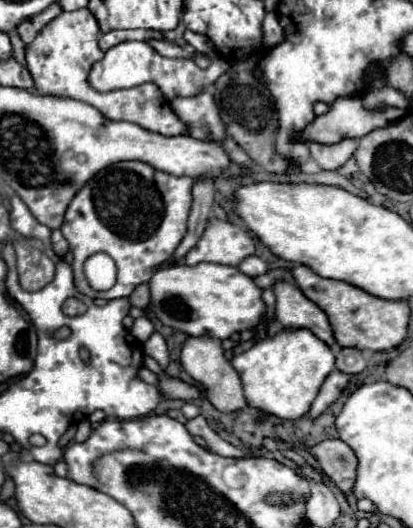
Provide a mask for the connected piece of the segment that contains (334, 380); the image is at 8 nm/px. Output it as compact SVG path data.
M337 369L331 371L329 377L325 379L325 383L321 385L319 395L317 395L317 399L313 401L313 405L311 405L309 413L307 413L309 419L317 419L321 413L325 413L325 409L327 409L329 405L333 405L333 403L341 397L341 393L343 393L347 381L349 381L349 375L345 375L345 373L337 371Z

